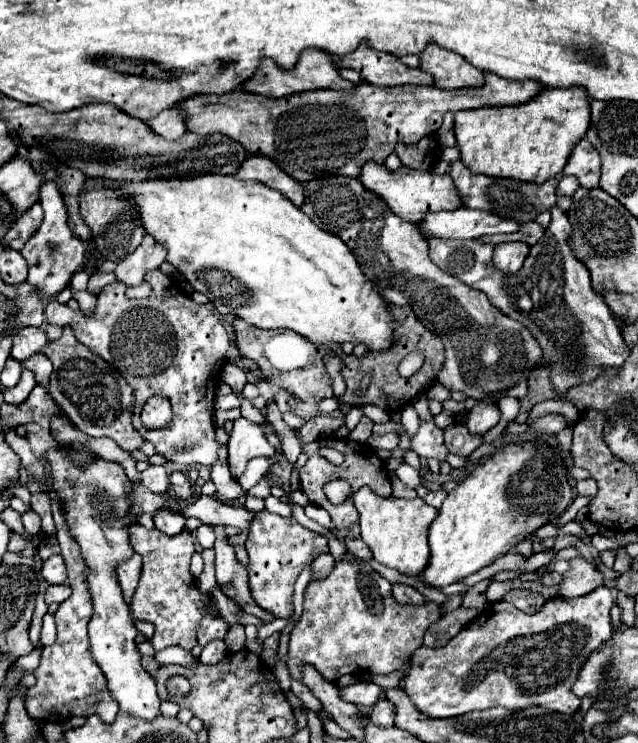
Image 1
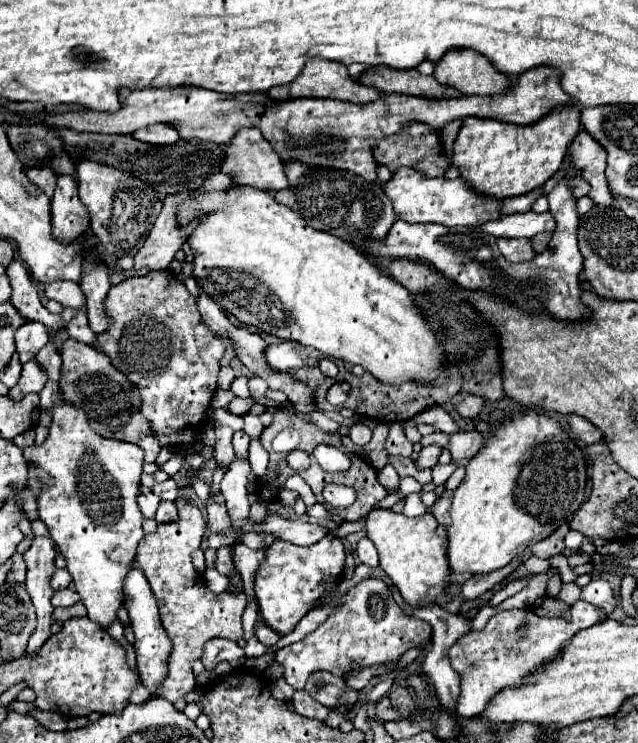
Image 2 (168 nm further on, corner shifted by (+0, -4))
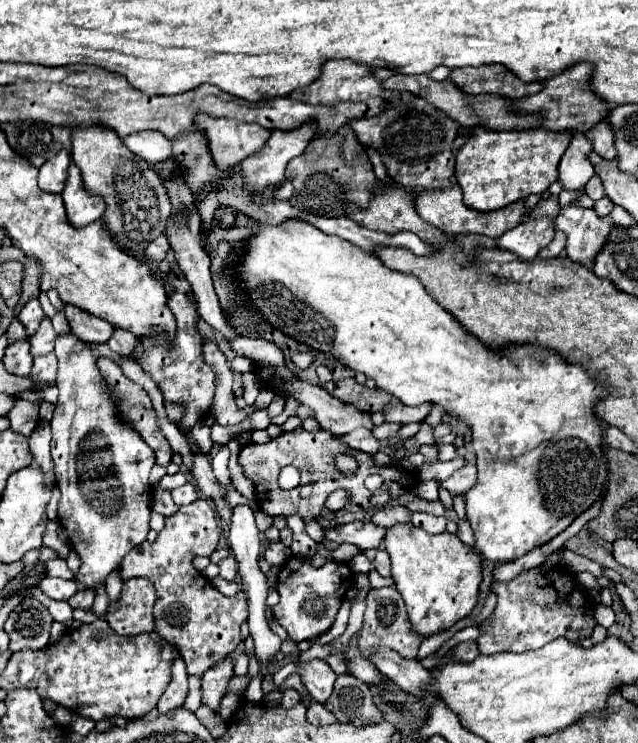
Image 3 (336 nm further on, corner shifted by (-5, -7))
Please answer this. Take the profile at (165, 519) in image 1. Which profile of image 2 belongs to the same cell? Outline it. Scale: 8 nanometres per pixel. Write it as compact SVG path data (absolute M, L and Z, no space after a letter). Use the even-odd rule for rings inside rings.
M161 502L155 520L157 522L173 522L177 518L177 506L175 502Z

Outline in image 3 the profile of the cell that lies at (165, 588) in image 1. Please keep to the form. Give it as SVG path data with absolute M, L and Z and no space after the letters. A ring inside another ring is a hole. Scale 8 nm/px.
M206 499L180 507L174 515L166 517L164 529L154 543L144 541L122 559L120 577L126 581L133 577L146 577L156 587L156 633L178 649L186 661L188 675L202 677L208 667L214 667L222 657L230 655L240 643L240 625L248 619L246 593L238 591L234 597L222 595L200 571L194 569L192 559L210 555L220 539L216 513Z

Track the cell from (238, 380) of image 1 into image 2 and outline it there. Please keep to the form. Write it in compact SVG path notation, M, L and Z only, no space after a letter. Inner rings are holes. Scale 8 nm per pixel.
M233 398L233 402L229 404L229 410L233 412L233 414L239 414L239 416L245 416L249 410L251 410L251 406L255 404L255 400L253 398Z

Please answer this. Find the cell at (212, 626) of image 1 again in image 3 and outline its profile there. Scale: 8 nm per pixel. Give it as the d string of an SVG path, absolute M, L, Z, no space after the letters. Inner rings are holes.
M228 655L226 659L220 659L220 663L216 667L210 667L202 677L202 703L208 705L212 711L218 709L218 705L224 697L228 679L234 675L232 667L234 667L234 661Z

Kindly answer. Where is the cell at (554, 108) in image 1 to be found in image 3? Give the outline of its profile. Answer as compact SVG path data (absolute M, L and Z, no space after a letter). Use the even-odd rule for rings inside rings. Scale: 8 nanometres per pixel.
M474 127L468 141L456 155L456 181L462 187L464 203L470 209L490 211L506 207L532 193L544 193L558 179L558 163L572 139L570 131L512 129L492 131Z

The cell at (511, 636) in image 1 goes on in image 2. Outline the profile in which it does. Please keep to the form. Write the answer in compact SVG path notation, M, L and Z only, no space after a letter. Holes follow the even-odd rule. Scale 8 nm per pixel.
M575 602L571 606L571 620L563 620L563 618L541 618L529 610L507 610L507 612L497 612L483 630L475 632L467 632L465 636L461 636L449 650L449 660L451 660L451 666L455 672L461 674L461 696L459 696L459 702L457 702L457 714L459 716L465 716L465 718L473 718L473 716L479 716L487 702L497 694L501 692L503 688L509 688L509 686L517 686L517 684L523 684L527 680L527 676L541 664L541 662L547 662L547 660L553 660L557 656L557 652L573 638L573 634L577 634L579 630L583 628L589 628L593 624L597 624L601 620L601 610L595 608L593 604L589 602ZM525 628L525 636L519 636L519 630Z

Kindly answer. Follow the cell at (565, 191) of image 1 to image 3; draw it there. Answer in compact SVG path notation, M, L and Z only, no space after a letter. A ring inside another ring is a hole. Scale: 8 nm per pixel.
M596 175L586 183L586 193L588 193L588 197L592 197L594 201L598 201L598 199L602 199L602 197L604 197L602 183L600 183L600 179L598 179Z

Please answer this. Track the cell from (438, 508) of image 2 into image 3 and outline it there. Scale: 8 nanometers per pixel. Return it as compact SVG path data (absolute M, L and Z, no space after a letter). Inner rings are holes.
M458 521L458 539L462 541L462 543L466 543L466 545L474 545L474 535L472 535L472 531L470 531L470 525L468 525L468 521Z

